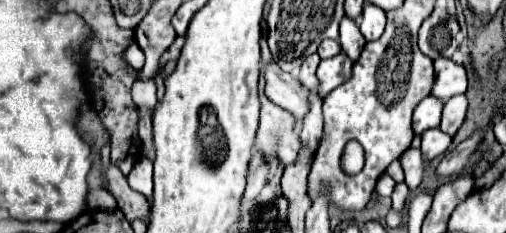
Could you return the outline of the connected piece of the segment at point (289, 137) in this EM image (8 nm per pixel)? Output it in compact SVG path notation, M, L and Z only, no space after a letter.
M260 86L260 128L256 132L254 150L258 150L268 164L282 162L282 164L294 164L300 150L304 148L300 134L298 134L298 122L288 112L270 102Z

